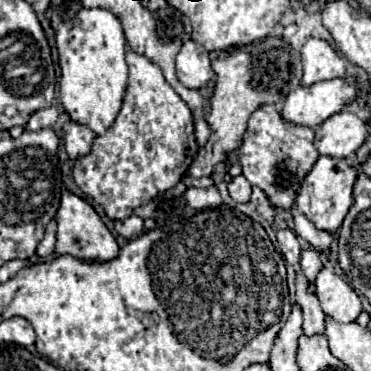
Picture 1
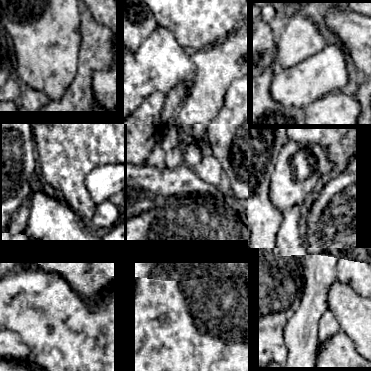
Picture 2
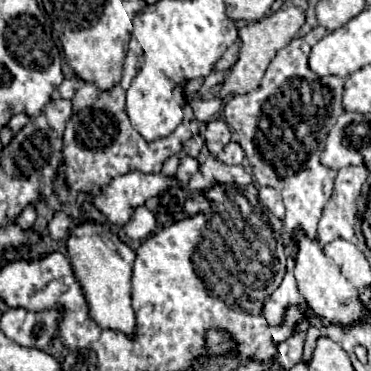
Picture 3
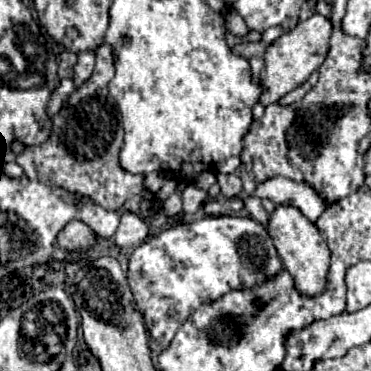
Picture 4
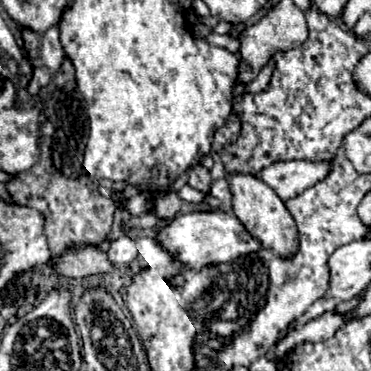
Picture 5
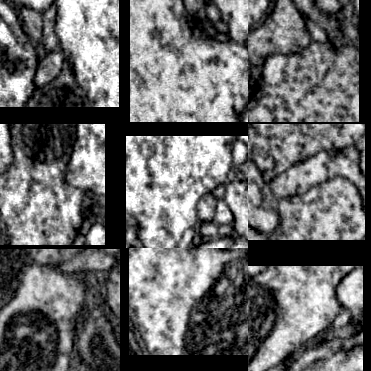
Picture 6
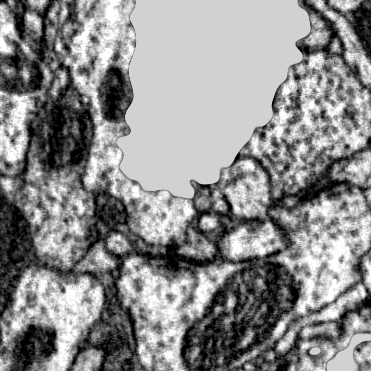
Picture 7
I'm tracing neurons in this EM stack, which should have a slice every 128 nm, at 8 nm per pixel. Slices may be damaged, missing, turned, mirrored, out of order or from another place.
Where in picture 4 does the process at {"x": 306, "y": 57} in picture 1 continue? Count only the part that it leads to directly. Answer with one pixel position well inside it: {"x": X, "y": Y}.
{"x": 362, "y": 7}

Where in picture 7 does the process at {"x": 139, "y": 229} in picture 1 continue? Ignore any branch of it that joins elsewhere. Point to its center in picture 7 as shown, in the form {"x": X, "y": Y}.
{"x": 117, "y": 244}

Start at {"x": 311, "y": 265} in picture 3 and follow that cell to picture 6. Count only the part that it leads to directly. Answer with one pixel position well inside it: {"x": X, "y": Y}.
{"x": 249, "y": 198}

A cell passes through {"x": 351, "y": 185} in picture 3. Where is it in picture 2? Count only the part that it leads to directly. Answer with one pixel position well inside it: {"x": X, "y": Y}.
{"x": 289, "y": 241}

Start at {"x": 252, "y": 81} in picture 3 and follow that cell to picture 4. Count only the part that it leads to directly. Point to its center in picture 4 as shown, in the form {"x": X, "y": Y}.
{"x": 289, "y": 62}

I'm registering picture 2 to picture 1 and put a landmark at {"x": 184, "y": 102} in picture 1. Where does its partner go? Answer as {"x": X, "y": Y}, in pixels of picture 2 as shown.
{"x": 152, "y": 90}

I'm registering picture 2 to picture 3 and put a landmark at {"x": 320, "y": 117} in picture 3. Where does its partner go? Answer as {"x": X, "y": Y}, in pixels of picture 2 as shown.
{"x": 276, "y": 142}

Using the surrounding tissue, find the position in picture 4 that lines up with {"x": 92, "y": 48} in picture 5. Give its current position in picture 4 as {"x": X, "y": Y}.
{"x": 125, "y": 52}

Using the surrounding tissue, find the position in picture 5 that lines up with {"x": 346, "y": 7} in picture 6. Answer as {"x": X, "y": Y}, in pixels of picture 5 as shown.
{"x": 350, "y": 0}

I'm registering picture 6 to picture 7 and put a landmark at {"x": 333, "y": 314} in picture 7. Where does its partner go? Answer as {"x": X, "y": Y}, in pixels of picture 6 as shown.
{"x": 325, "y": 332}

